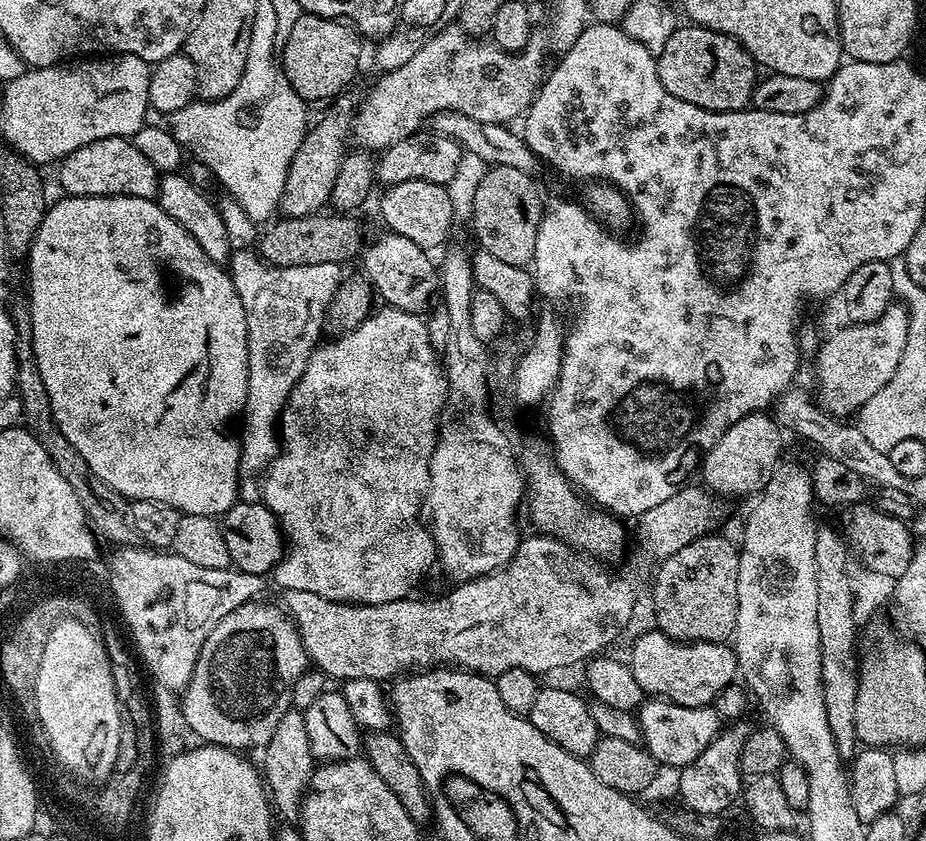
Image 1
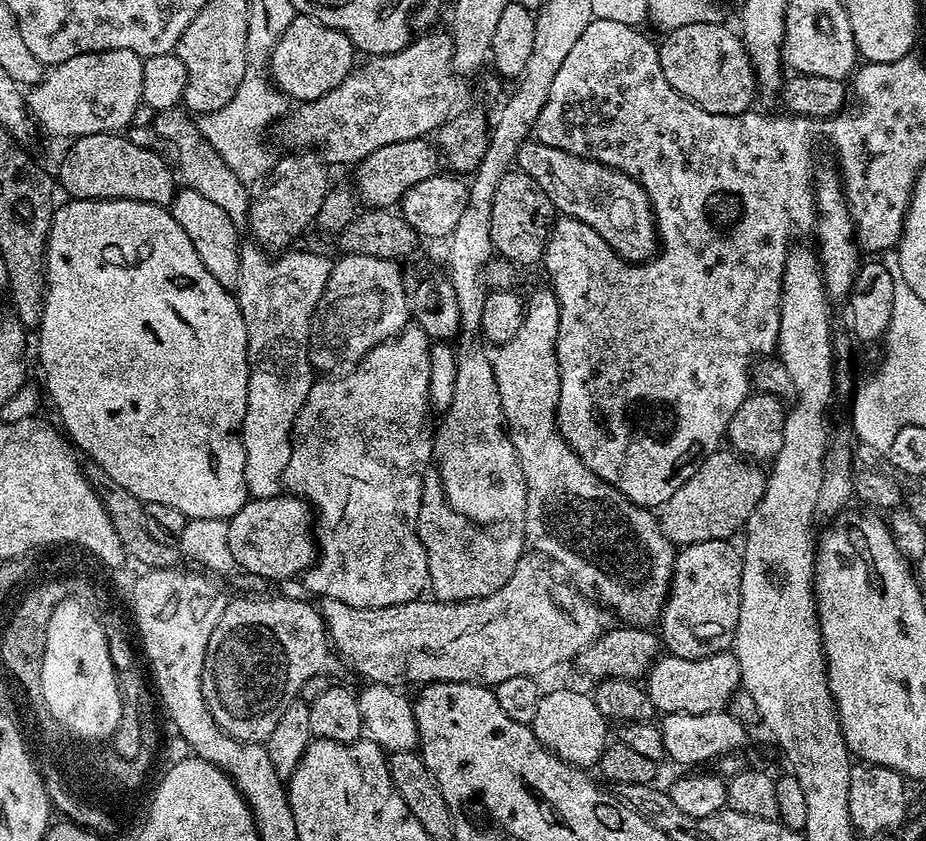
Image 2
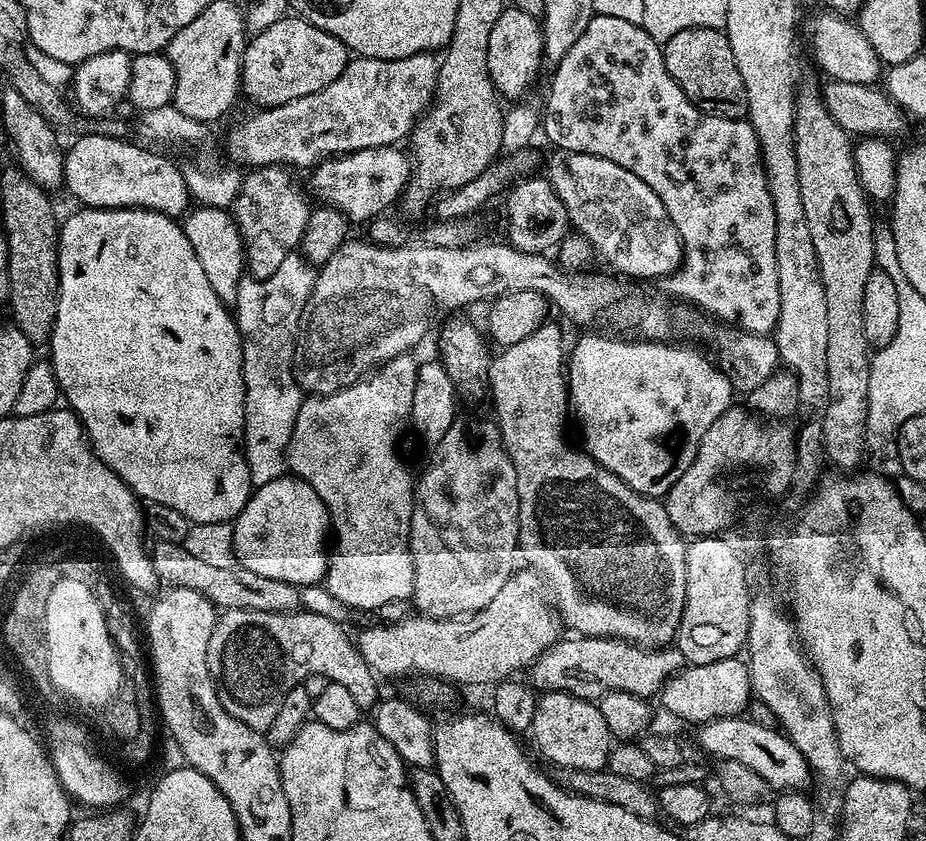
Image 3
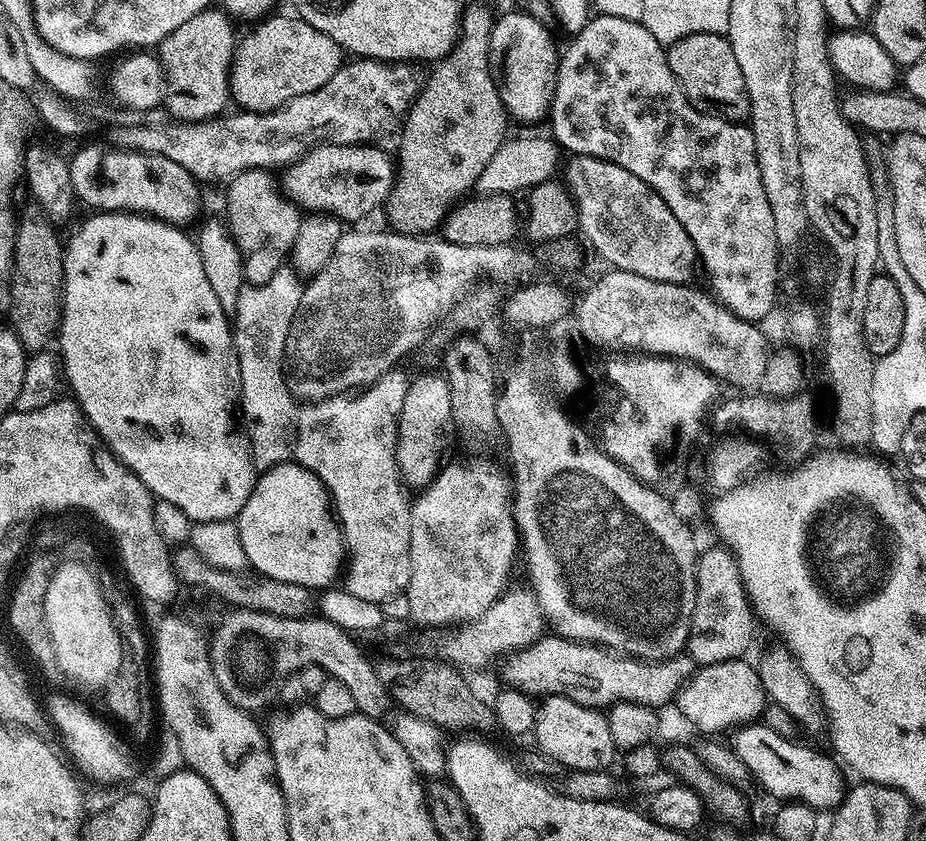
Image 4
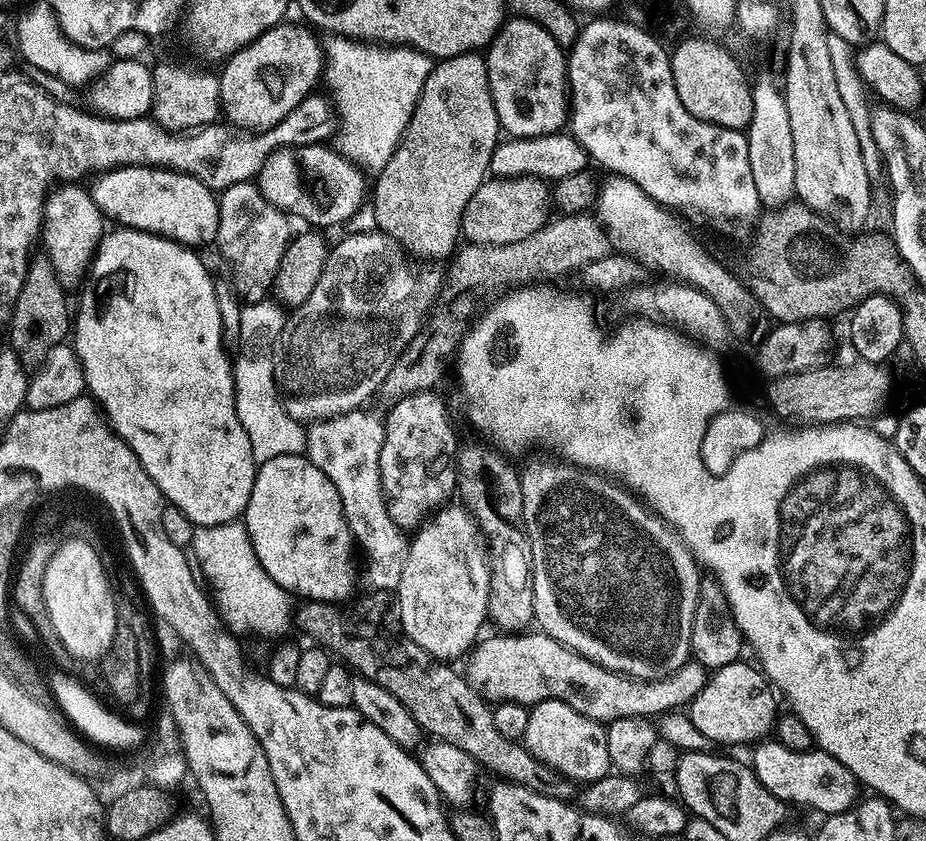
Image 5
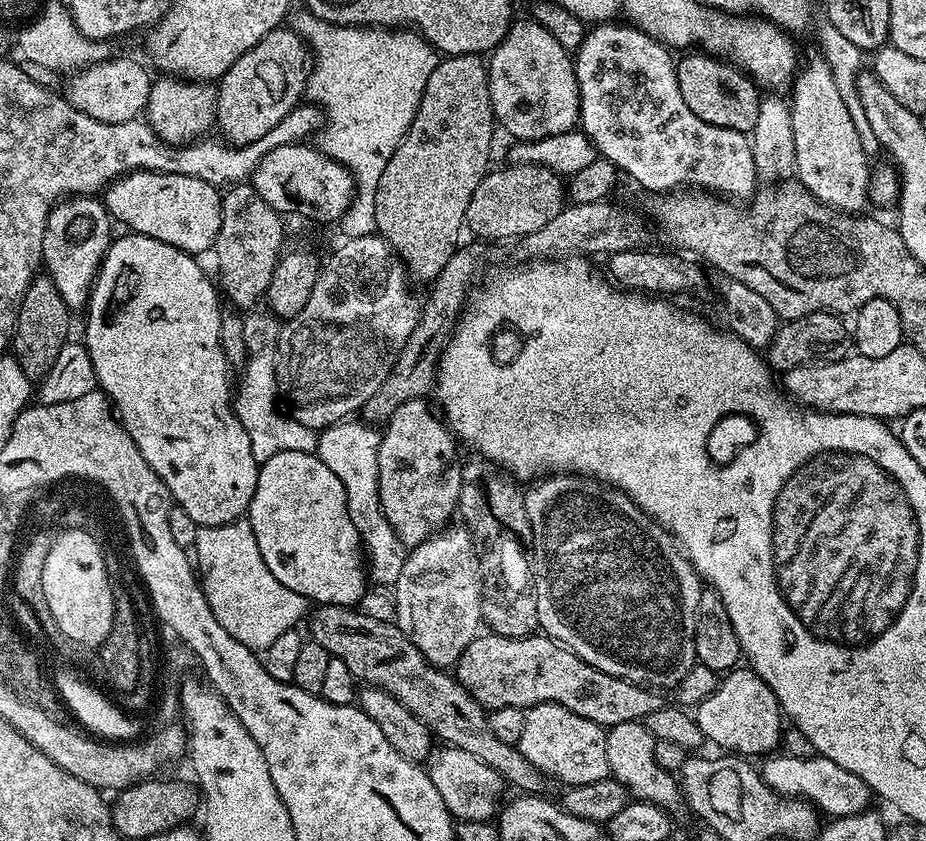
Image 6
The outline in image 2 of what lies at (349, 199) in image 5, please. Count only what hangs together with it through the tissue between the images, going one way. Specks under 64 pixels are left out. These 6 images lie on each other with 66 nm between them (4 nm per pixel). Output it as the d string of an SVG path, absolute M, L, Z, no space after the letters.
M427 139L407 140L406 142L394 142L390 146L382 146L382 150L374 150L359 164L355 165L356 184L355 191L359 199L364 200L365 205L372 208L392 208L399 205L405 194L418 182L426 182L426 178L437 175L442 160L437 149Z

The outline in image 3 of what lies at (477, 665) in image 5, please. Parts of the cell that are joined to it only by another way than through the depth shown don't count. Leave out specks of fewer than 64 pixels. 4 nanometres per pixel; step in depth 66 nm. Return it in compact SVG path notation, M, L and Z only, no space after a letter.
M580 636L572 639L576 640L559 639L555 644L551 644L540 657L532 661L530 684L533 689L544 692L569 692L572 696L593 702L599 702L608 692L625 692L645 698L656 698L659 697L670 677L678 675L686 666L683 654L675 646L649 650L639 648L636 644L629 644L627 640L615 640L609 636Z

